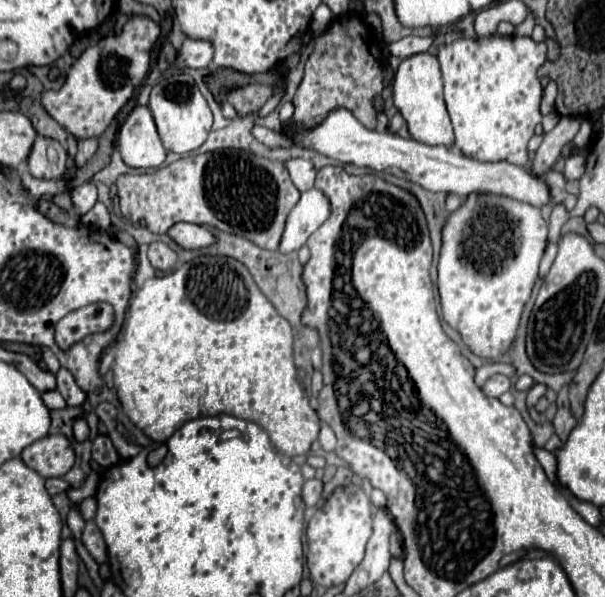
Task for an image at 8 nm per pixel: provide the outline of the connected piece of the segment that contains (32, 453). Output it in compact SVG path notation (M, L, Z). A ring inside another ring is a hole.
M47 435L25 447L21 459L41 477L63 477L75 463L75 453L65 435Z

